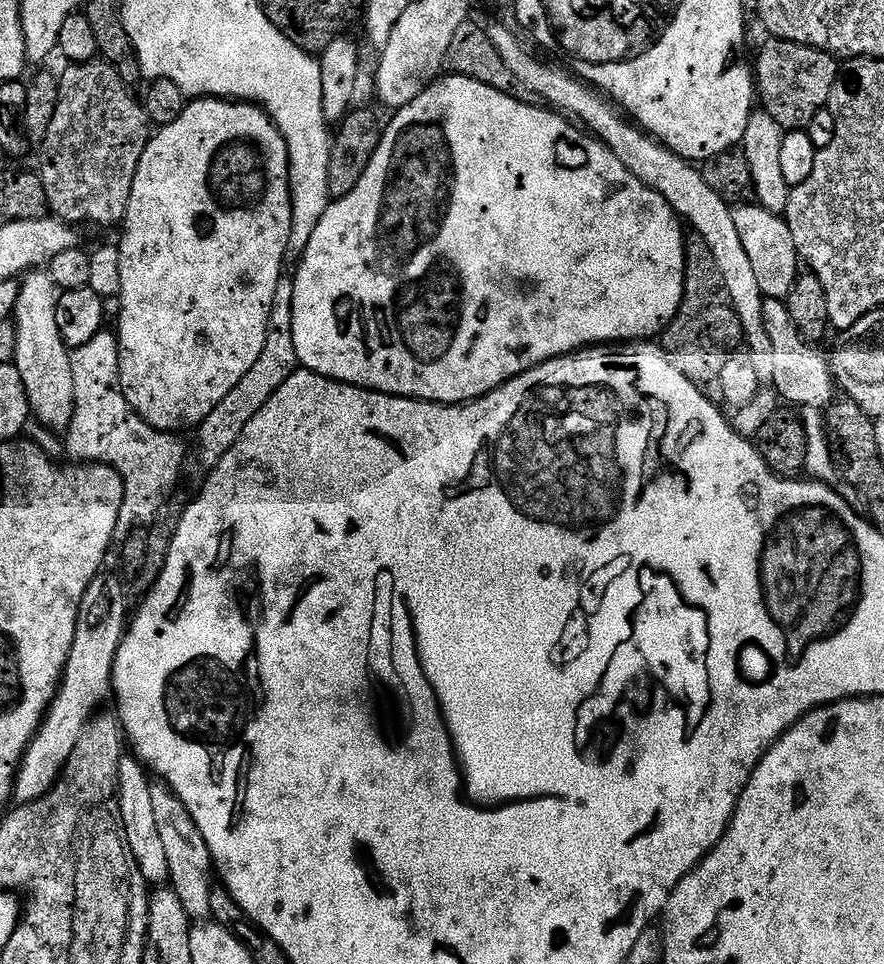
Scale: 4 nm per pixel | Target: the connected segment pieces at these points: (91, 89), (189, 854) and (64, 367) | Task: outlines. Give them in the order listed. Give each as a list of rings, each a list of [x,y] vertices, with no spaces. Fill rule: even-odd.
[[[97,58],[88,64],[69,63],[67,67],[64,73],[59,73],[58,106],[54,106],[54,118],[50,118],[50,126],[39,145],[38,175],[45,190],[47,211],[55,219],[73,226],[119,225],[130,202],[138,162],[144,157],[150,139],[148,110],[138,96],[136,100],[136,92],[119,77],[118,70],[109,62]]]
[[[163,783],[152,784],[154,798],[154,819],[158,822],[159,840],[166,853],[168,867],[168,884],[170,891],[182,904],[182,910],[192,922],[204,922],[212,912],[212,880],[214,865],[212,855],[202,838],[196,825],[192,823],[184,804]],[[208,875],[210,877],[208,877]],[[212,879],[212,880],[211,880]]]
[[[32,270],[19,281],[20,293],[16,302],[16,359],[14,361],[22,386],[26,386],[26,398],[31,415],[36,416],[48,428],[67,430],[72,424],[76,399],[74,398],[74,374],[70,349],[64,344],[56,321],[58,289],[51,276],[44,270]]]

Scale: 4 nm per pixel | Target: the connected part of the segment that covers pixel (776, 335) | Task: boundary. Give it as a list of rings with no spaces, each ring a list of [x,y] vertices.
[[[765,299],[764,325],[766,330],[770,330],[770,338],[774,342],[774,374],[771,383],[777,397],[781,401],[789,400],[792,404],[800,404],[801,409],[826,408],[834,396],[832,365],[826,352],[815,343],[805,340],[798,326],[794,326],[784,300]]]

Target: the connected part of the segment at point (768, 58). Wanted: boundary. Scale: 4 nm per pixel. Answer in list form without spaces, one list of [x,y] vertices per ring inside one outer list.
[[[768,38],[768,41],[760,48],[760,57],[754,60],[754,84],[758,89],[759,103],[760,100],[764,103],[761,104],[763,111],[768,112],[770,118],[774,118],[774,122],[778,122],[780,128],[785,130],[807,129],[814,114],[818,114],[818,110],[827,105],[841,71],[837,57],[831,52],[824,52],[821,48],[811,48],[809,44]]]

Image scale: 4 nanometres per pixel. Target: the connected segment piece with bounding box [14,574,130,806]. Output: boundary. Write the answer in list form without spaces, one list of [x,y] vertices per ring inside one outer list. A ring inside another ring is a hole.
[[[104,574],[90,584],[83,596],[78,626],[74,632],[74,646],[64,667],[60,688],[56,691],[56,701],[49,706],[44,723],[40,725],[35,740],[25,752],[20,770],[16,774],[14,800],[20,806],[33,804],[52,791],[68,764],[70,754],[74,754],[74,746],[78,746],[82,730],[103,709],[100,707],[107,700],[109,703],[113,695],[112,671],[116,652],[124,641],[126,621],[130,616],[129,601],[120,600],[124,592],[125,585],[117,577],[114,579]]]

